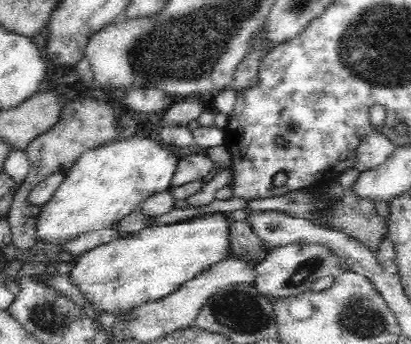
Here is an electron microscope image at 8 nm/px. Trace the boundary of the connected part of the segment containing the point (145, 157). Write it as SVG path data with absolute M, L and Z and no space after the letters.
M129 137L86 150L64 175L51 201L42 206L35 224L37 239L47 243L64 244L81 233L111 228L113 223L119 223L123 217L136 211L150 196L169 190L178 161L177 155L173 155L171 149L165 149L147 137Z

